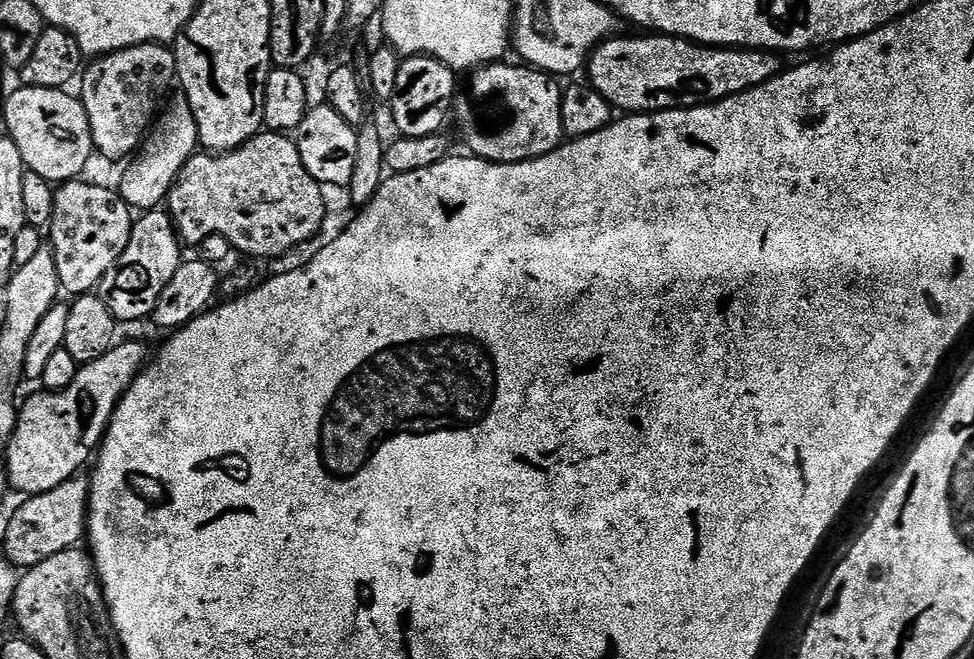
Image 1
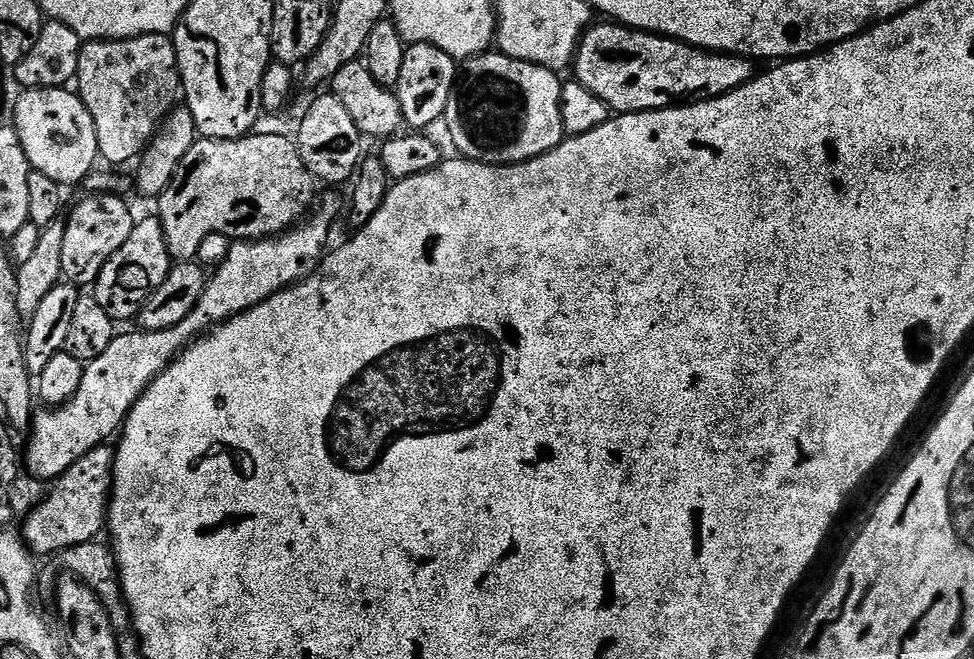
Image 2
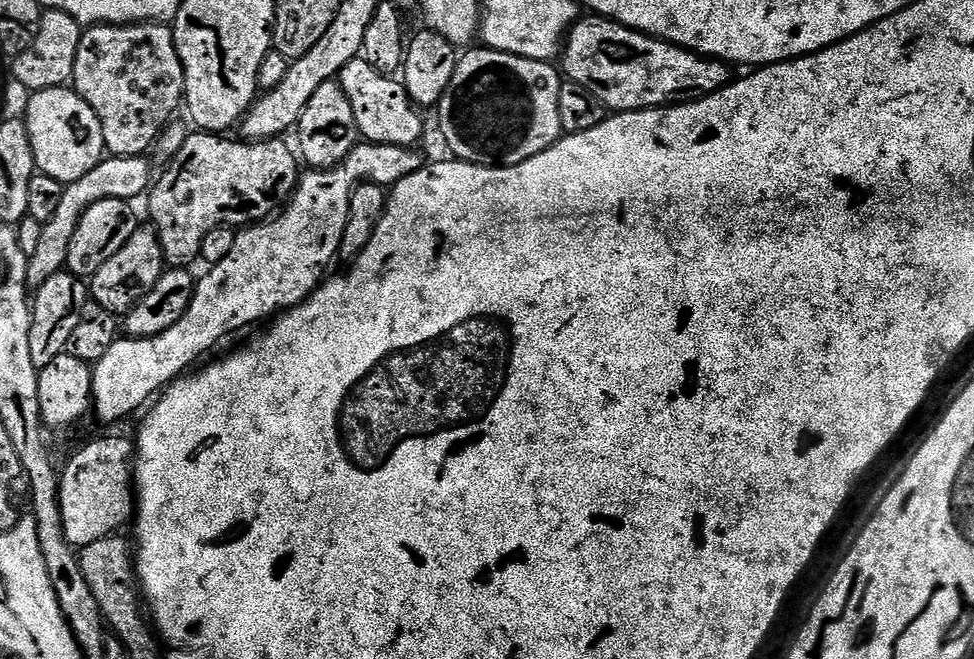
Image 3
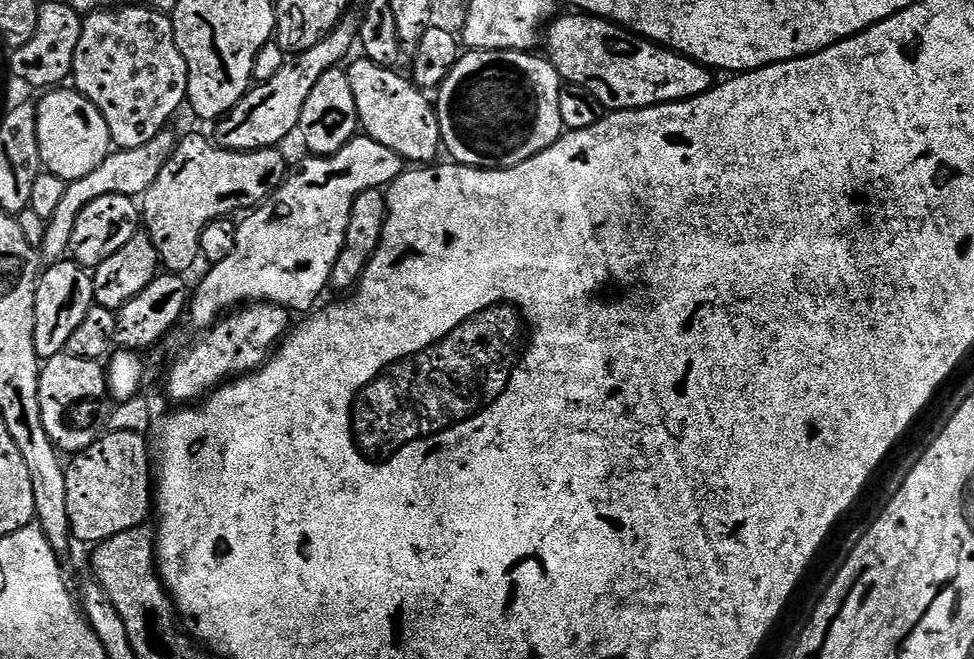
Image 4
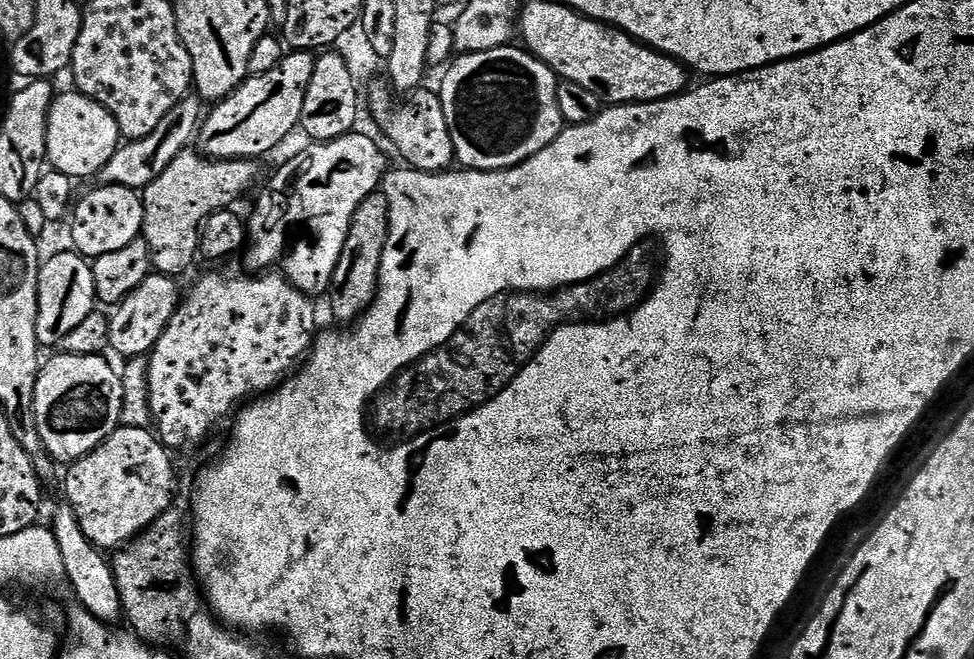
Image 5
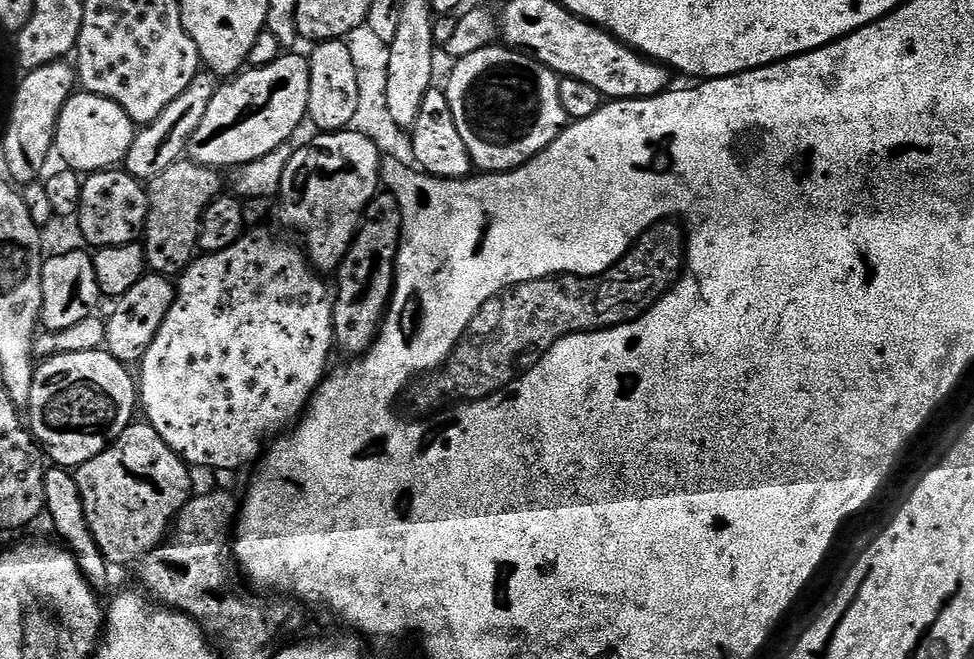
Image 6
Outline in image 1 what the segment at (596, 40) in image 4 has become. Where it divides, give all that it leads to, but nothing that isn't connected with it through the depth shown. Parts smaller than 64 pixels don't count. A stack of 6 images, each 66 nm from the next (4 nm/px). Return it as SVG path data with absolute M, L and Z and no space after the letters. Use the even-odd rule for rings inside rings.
M663 34L624 35L605 40L593 50L586 65L590 87L624 114L716 104L742 94L747 88L762 86L782 71L781 57L763 48L717 48Z

